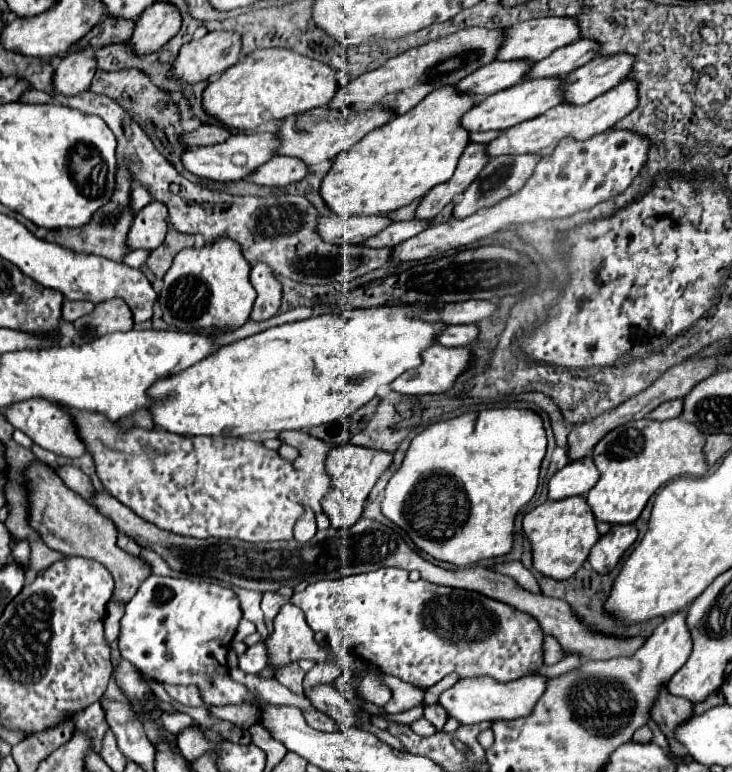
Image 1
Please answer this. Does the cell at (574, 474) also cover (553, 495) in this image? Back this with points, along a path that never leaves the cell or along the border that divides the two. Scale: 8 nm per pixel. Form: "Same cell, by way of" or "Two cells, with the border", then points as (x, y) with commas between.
Same cell, by way of (564, 485)

